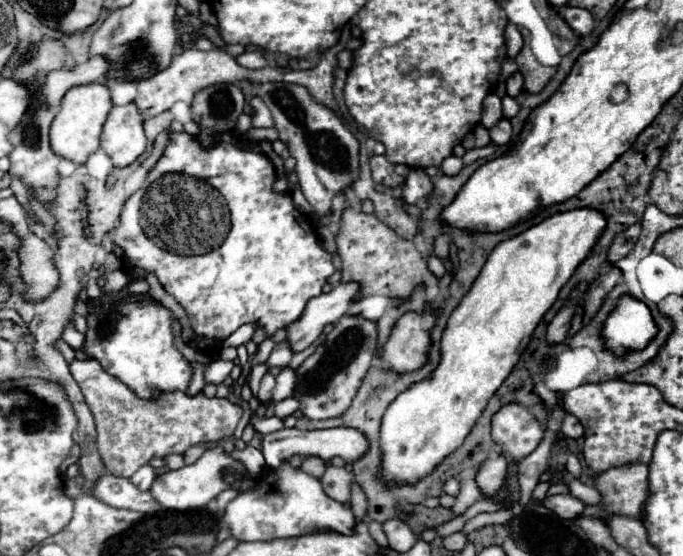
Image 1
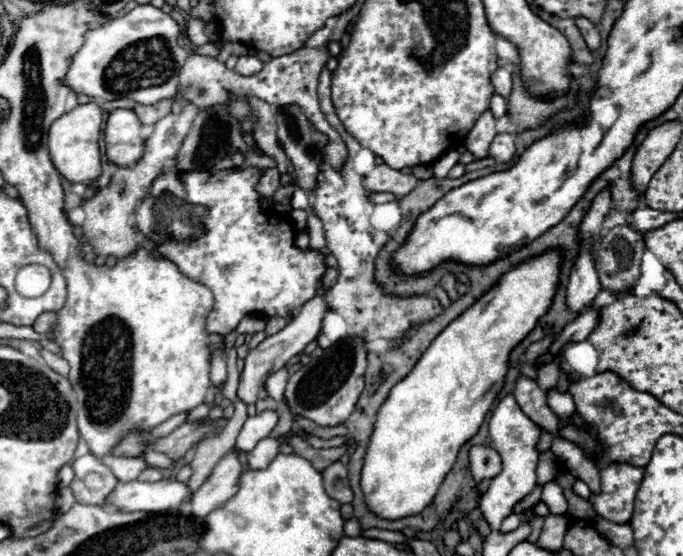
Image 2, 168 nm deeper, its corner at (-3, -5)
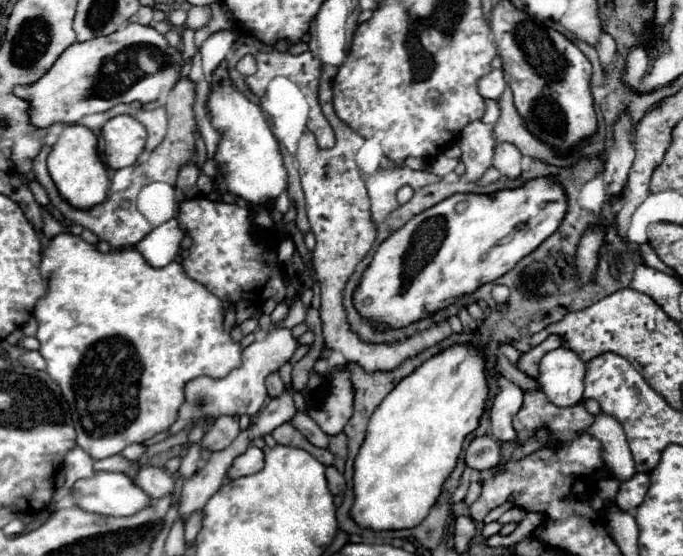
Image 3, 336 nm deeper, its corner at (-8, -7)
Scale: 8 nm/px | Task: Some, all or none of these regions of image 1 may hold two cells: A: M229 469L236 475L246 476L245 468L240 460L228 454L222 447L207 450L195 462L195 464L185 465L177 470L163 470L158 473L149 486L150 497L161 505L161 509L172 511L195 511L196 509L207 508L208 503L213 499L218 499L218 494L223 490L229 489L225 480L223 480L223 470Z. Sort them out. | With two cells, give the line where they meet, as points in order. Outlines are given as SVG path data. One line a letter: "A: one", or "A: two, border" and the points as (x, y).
A: one

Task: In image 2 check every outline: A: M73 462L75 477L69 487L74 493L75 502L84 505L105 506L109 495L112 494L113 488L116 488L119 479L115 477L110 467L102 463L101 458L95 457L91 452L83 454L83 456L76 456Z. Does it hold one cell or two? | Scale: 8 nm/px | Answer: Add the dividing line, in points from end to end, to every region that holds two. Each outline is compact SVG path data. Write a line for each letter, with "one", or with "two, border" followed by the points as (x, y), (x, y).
A: one

